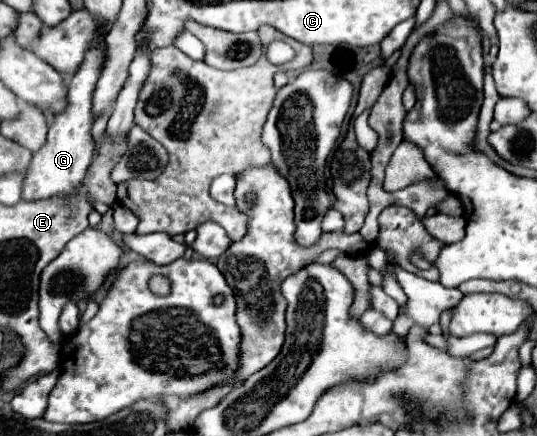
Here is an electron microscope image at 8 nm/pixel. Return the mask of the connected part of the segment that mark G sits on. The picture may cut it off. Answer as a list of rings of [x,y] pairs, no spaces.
[[[90,46],[90,50],[84,56],[82,66],[78,72],[72,76],[68,84],[68,94],[66,94],[66,108],[54,116],[54,122],[50,124],[46,144],[42,150],[38,150],[32,156],[32,162],[28,166],[28,176],[24,180],[24,200],[42,200],[50,198],[56,194],[72,192],[84,178],[84,172],[88,164],[92,162],[92,152],[94,152],[94,138],[92,138],[92,124],[94,124],[94,112],[92,112],[92,96],[94,96],[94,86],[100,78],[102,70],[102,50],[98,46]]]

